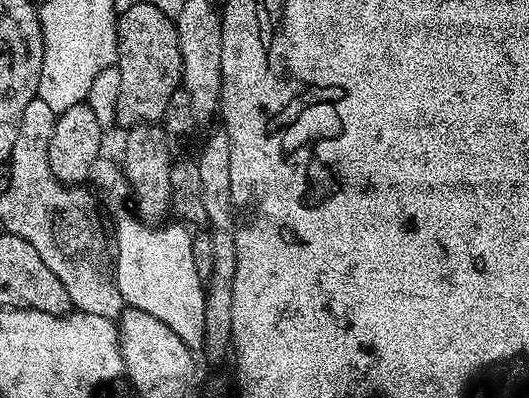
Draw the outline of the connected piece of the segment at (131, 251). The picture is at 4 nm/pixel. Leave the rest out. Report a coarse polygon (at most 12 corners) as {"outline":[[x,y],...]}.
{"outline":[[122,163],[91,164],[117,221],[126,307],[204,347],[206,283],[185,224],[141,221]]}

